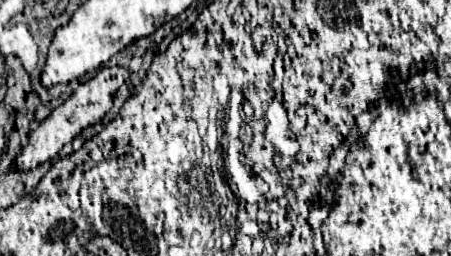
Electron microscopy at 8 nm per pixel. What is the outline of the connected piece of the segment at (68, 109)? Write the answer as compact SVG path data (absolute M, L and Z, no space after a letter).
M108 67L108 69L98 71L98 75L92 81L82 83L64 105L54 109L34 131L30 131L30 141L22 149L20 157L16 159L16 167L22 171L36 169L40 163L56 157L58 151L66 143L76 139L86 127L102 121L104 115L112 109L112 95L118 91L118 87L122 87L128 81L128 77L130 77L130 71L126 71L124 67Z

